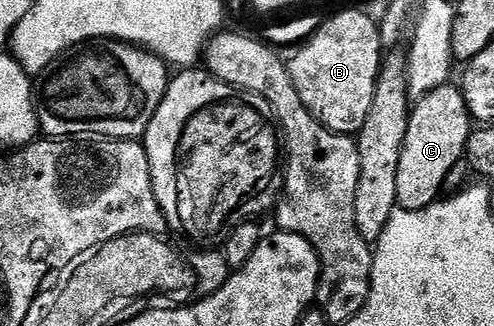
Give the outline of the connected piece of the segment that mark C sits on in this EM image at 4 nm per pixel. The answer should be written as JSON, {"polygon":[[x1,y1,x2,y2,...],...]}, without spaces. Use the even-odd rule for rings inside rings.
{"polygon":[[447,82,436,87,435,89,423,95,422,97,419,97,415,101,415,104,411,107,408,122,407,122,406,137,403,140,402,153,399,157,399,162,398,162,398,176,396,177,396,180,395,180,396,202,397,202,397,205,403,210,408,210,408,211,424,210,426,207,432,205,432,203,437,201,437,198,439,197,438,192,440,188,441,190,443,189,443,186,445,185,445,182,447,181,449,172,452,170,454,164,461,161,461,158,465,155,467,144,468,144,468,138,472,131,472,117,468,110,467,104,465,104,463,91,457,85,456,87,452,85,453,83]]}

